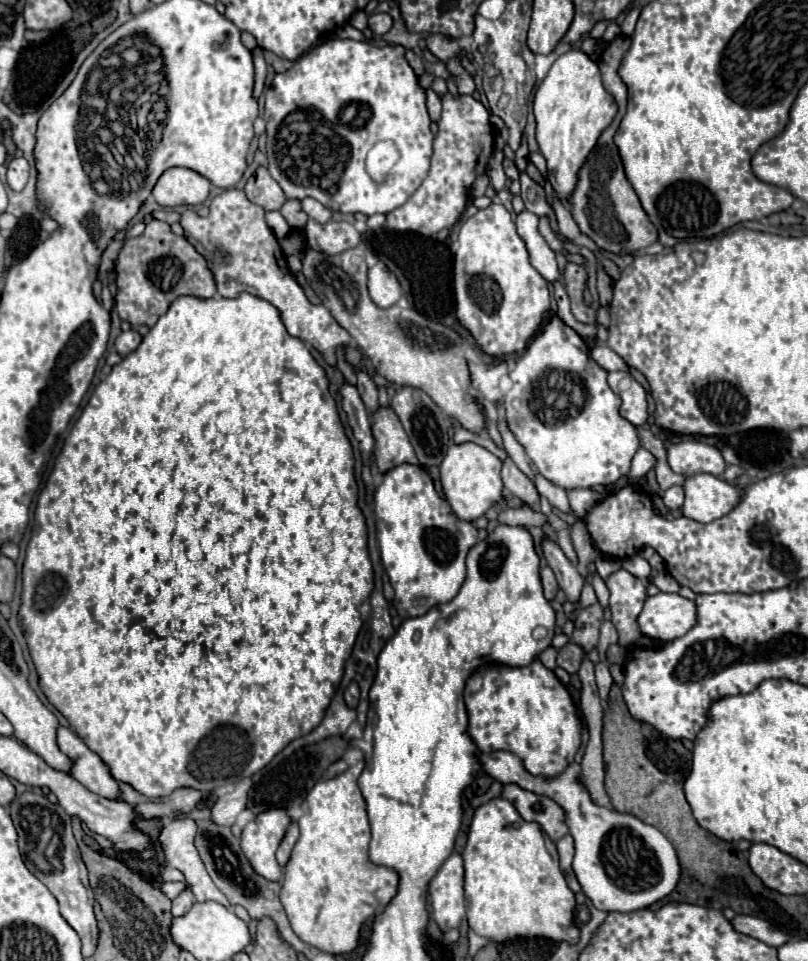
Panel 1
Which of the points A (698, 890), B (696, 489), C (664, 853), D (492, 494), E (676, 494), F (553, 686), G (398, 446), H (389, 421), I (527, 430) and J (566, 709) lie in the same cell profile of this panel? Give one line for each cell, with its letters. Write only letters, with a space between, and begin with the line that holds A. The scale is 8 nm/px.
A
B
C
D
E
F J
G H
I

